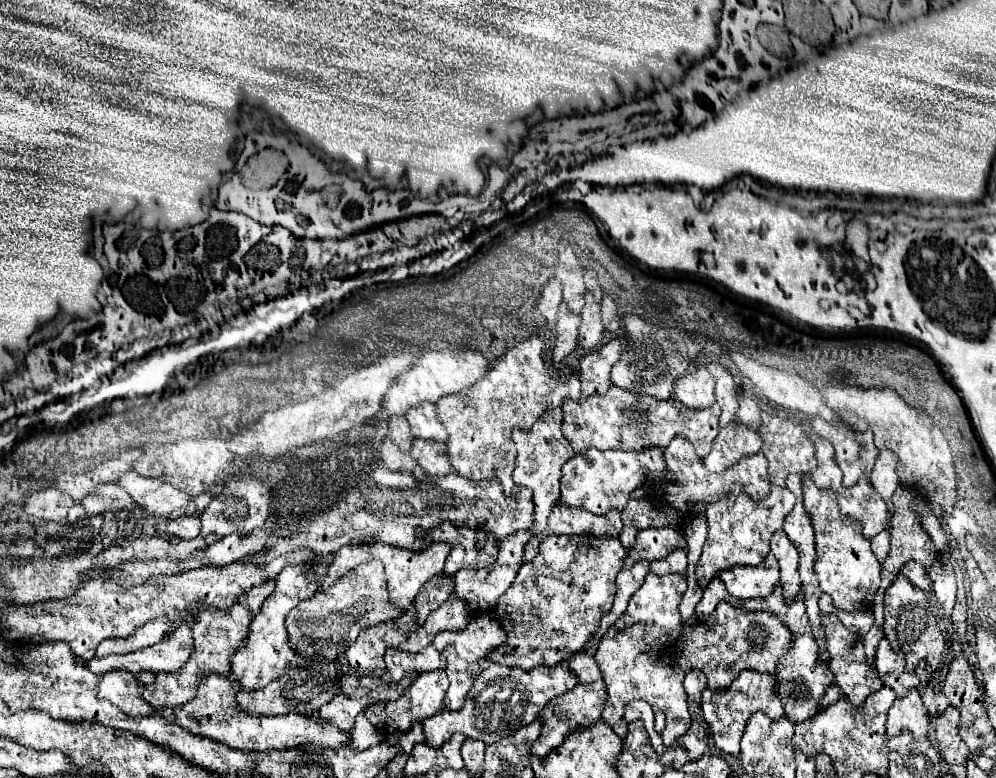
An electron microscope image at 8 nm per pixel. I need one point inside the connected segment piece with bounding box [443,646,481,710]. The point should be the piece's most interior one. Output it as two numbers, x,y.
461,674

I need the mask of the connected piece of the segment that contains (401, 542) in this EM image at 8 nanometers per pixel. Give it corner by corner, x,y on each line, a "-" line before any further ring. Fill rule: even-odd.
385,466
383,476
369,478
369,486
355,486
345,502
339,502
329,512
315,516
309,524
301,526
297,534
279,539
275,546
261,551
250,561
266,564
284,553
300,548
308,548
316,555
325,557
345,545
370,542
419,550
425,544
423,532
439,526
445,520
467,528
477,528
479,524
489,522
489,528
497,538
507,538
513,532
529,530
534,520
532,491
517,486
517,492
507,496
497,478
473,482
455,474
455,478
441,478
439,490
427,492
419,490
419,482
413,478
411,472
393,472
-
417,528
421,530
421,534
417,534

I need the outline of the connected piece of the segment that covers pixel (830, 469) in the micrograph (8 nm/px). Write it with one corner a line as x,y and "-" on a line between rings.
813,438
813,442
817,448
817,462
819,462
819,466
811,474
813,482
819,488
833,490
835,494
841,494
843,492
843,488
841,488
843,474
835,462
835,450
833,450
831,442
825,442
823,438

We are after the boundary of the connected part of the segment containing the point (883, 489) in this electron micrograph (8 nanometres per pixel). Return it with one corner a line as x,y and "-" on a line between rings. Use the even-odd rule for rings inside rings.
883,450
875,462
873,472
871,472
871,484
881,494
885,504
889,506
889,512
893,512
891,496
899,486
899,478
895,474
895,464
897,464
897,456
889,450

